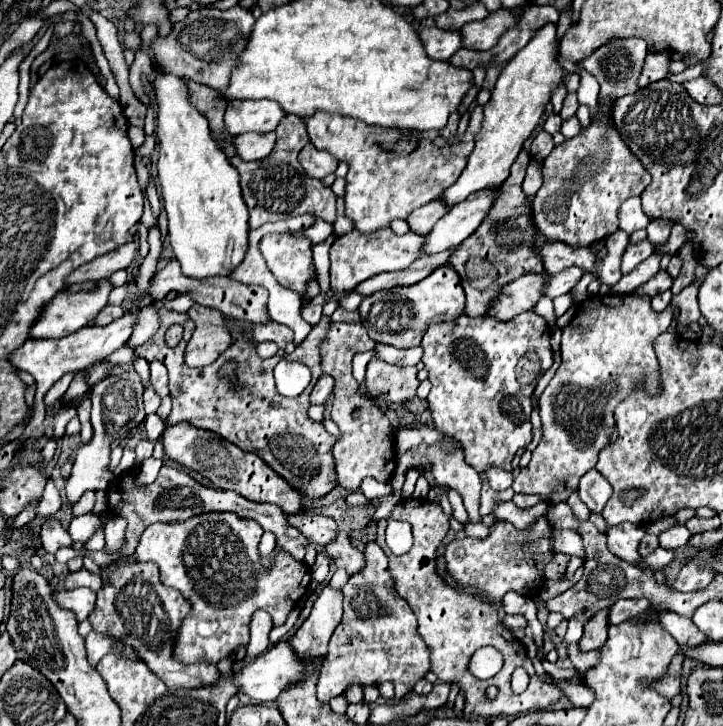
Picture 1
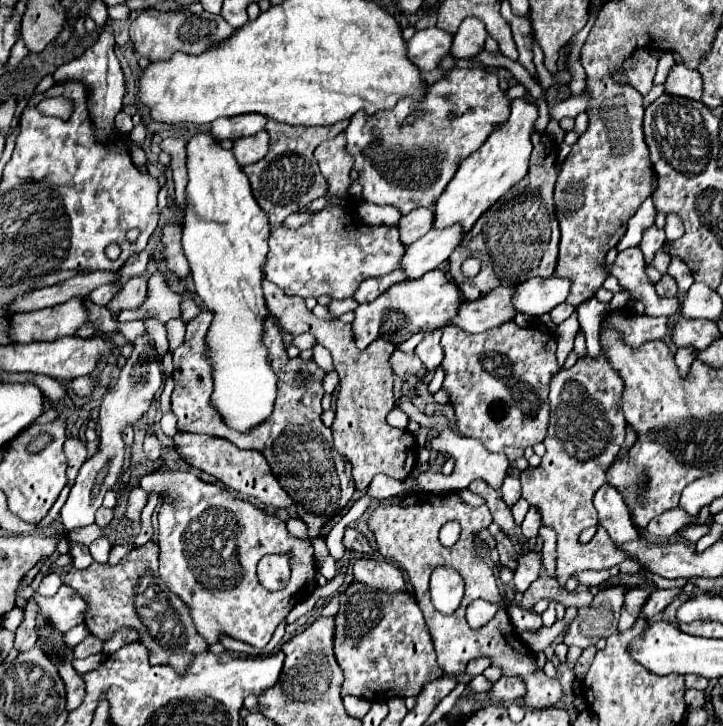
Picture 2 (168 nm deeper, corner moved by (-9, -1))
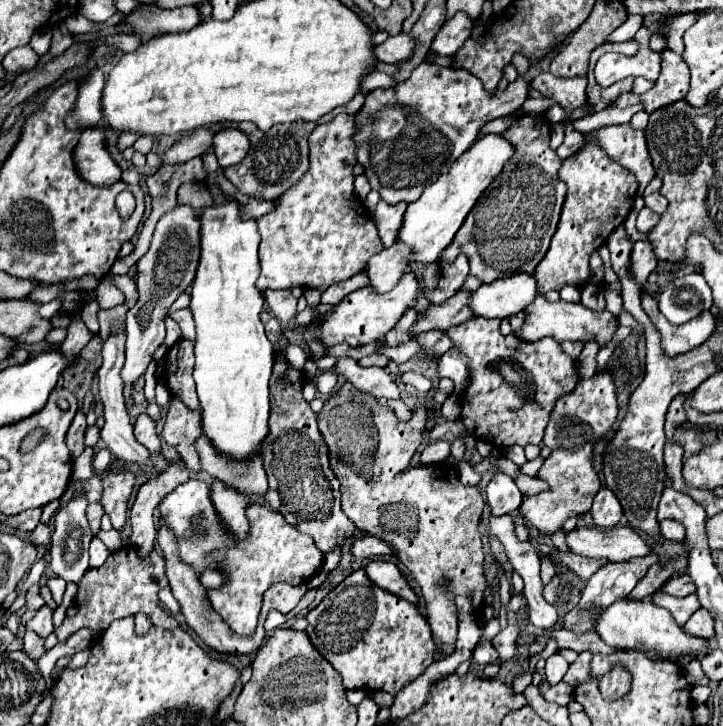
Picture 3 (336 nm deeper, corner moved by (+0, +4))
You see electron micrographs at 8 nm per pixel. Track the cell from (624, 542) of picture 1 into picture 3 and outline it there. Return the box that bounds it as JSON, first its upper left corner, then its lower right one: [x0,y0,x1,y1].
[592,487,622,529]

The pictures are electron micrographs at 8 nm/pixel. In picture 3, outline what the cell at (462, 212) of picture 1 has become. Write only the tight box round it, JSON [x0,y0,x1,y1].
[364,243,410,293]

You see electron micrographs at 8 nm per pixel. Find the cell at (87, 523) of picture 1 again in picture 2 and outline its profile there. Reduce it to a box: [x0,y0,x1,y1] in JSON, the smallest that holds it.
[89,536,111,564]

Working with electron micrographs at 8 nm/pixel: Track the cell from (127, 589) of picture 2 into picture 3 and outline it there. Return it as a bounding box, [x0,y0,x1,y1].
[54,545,178,643]

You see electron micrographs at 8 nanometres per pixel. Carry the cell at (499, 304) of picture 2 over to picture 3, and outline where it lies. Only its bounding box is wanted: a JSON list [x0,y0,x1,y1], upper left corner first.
[414,291,474,337]

